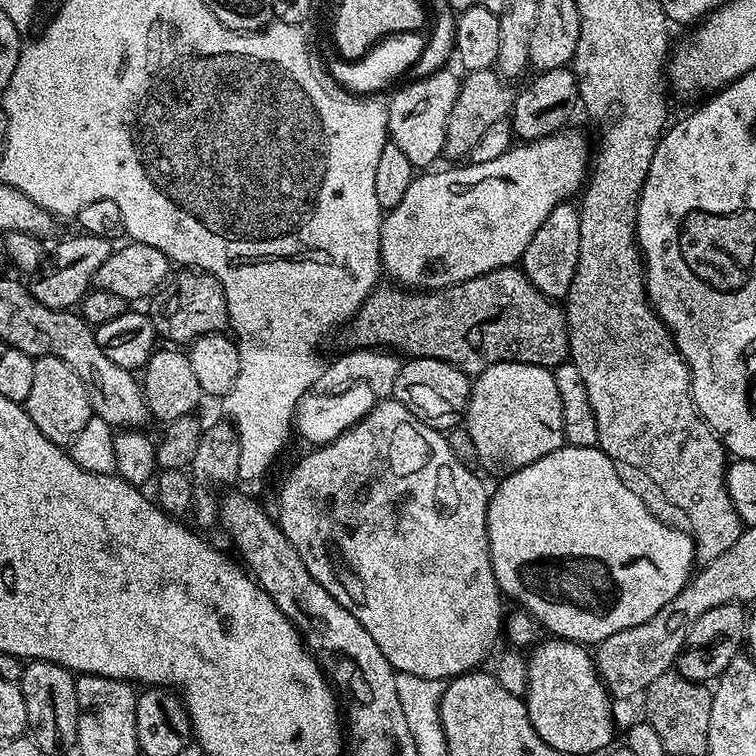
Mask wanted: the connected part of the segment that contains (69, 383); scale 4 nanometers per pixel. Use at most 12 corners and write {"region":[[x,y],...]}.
{"region":[[36,357],[22,407],[46,438],[71,445],[94,415],[82,378]]}

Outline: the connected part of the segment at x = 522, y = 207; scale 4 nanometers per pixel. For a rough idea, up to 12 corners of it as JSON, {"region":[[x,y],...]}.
{"region":[[568,131],[413,178],[383,271],[435,290],[523,261],[585,183]]}

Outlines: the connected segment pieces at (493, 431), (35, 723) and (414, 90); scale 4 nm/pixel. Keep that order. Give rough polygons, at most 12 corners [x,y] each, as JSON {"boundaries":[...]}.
{"boundaries":[[[498,362],[463,427],[503,478],[565,447],[551,368]],[[45,660],[24,665],[31,739],[46,754],[76,743],[76,676]],[[439,70],[388,100],[388,139],[428,170],[444,156],[461,77]]]}

